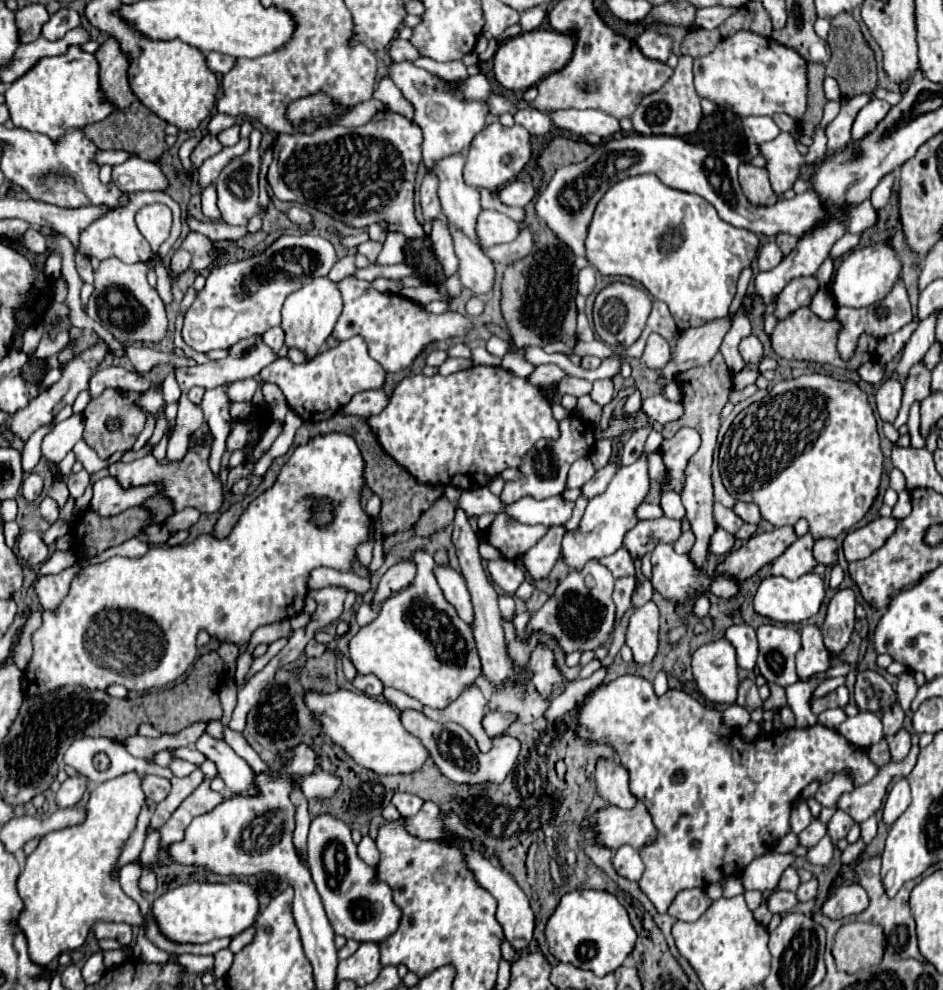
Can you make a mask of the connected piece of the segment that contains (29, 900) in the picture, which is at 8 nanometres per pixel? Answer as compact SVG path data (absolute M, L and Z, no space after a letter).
M130 772L124 776L118 776L114 780L108 780L104 784L98 784L90 792L90 800L86 804L88 818L80 826L64 828L58 832L50 832L42 838L40 846L34 854L28 856L26 866L18 878L18 892L24 900L24 910L20 912L16 926L24 932L28 942L28 954L30 960L38 966L48 966L54 958L58 958L66 950L76 950L80 944L84 944L90 928L98 920L106 922L126 922L130 926L142 924L142 914L138 904L124 894L118 882L118 858L126 846L126 840L130 838L132 830L136 828L136 818L140 814L140 808L144 804L144 792L140 788L140 774Z

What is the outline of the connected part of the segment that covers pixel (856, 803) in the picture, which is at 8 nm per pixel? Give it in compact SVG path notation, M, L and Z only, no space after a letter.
M912 746L910 754L902 762L890 762L882 766L876 778L872 778L872 782L858 786L854 792L842 794L838 800L838 808L844 810L854 822L864 822L866 818L870 818L882 806L882 800L886 796L886 786L892 780L892 776L896 776L894 772L910 772L916 764L918 752L920 748Z

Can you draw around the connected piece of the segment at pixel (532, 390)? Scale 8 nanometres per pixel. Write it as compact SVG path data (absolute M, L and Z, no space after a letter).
M472 366L450 376L408 376L396 386L390 404L378 416L368 418L368 424L382 448L418 482L452 484L462 490L486 486L504 468L520 466L524 454L540 438L558 438L558 422L552 416L550 402L536 386L500 366Z

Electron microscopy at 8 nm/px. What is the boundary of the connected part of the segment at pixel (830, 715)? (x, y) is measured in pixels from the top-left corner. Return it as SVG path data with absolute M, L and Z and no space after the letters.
M834 708L834 710L826 710L818 716L818 722L830 730L836 730L840 726L840 722L844 722L846 712L842 708Z

